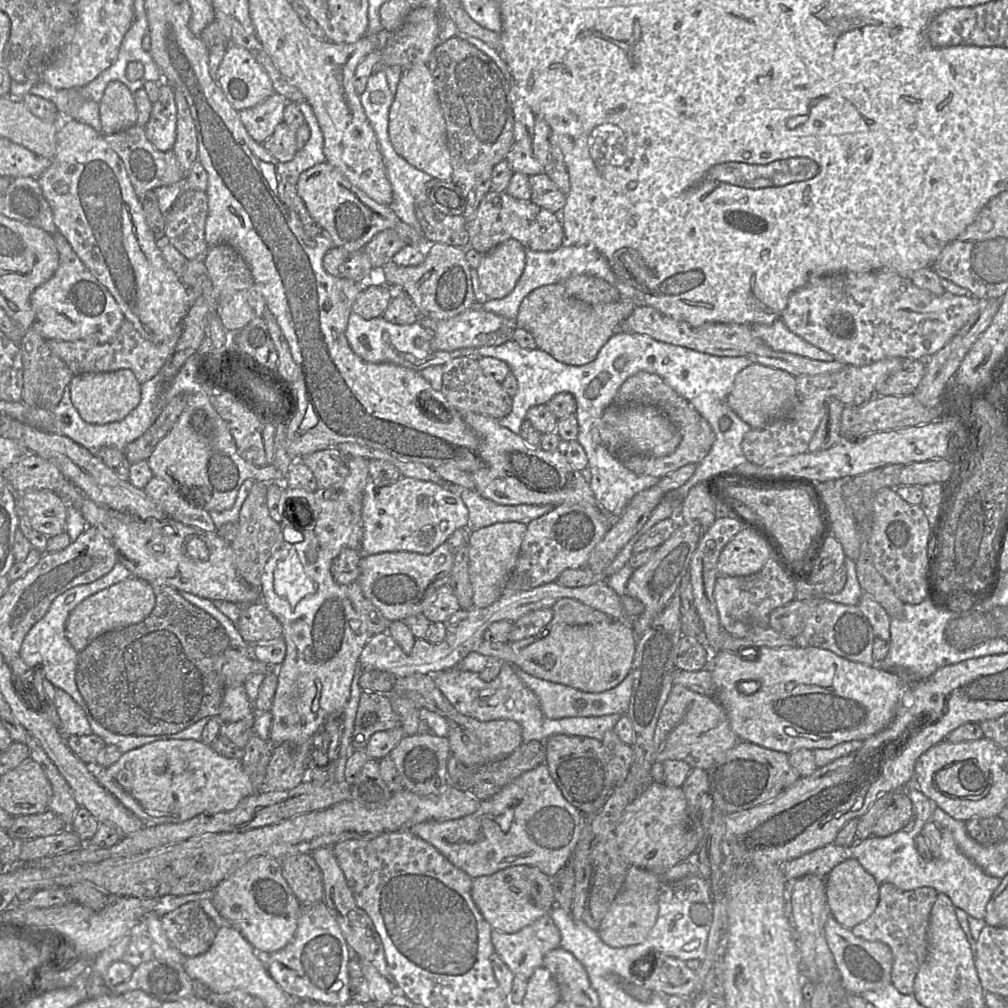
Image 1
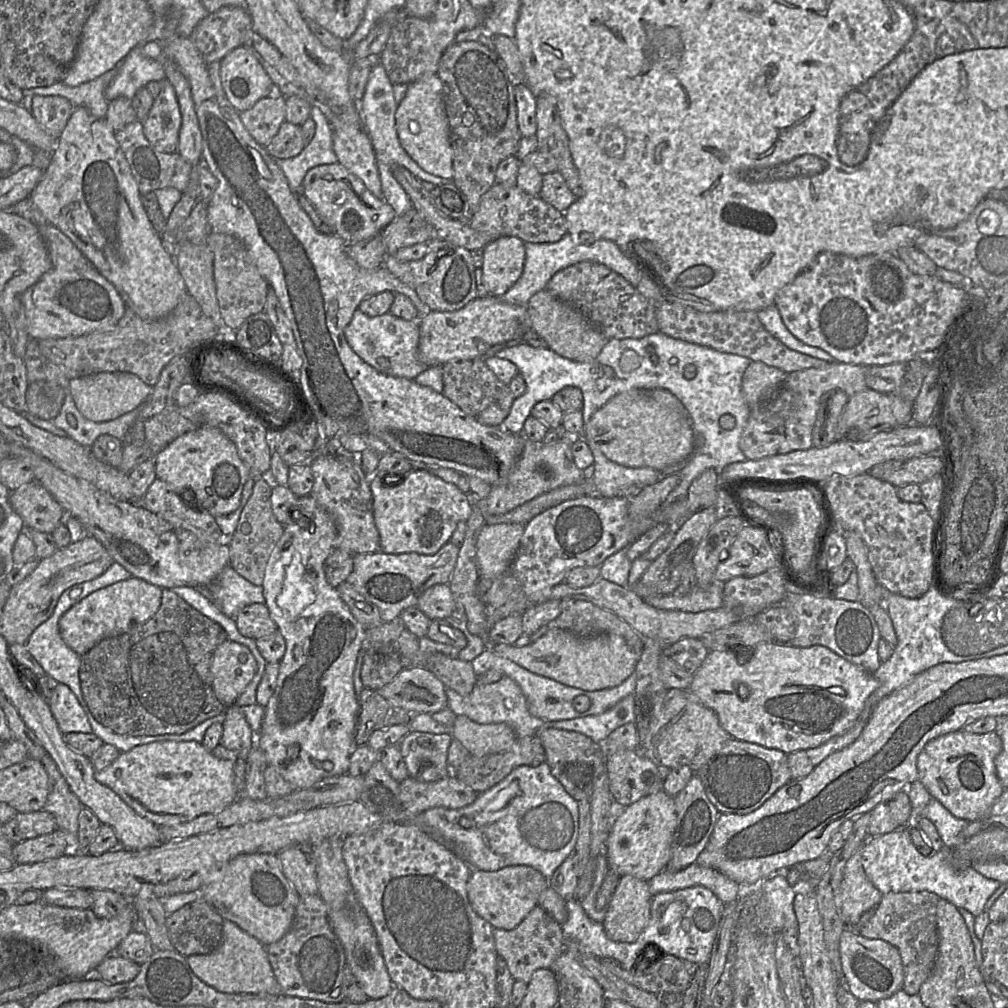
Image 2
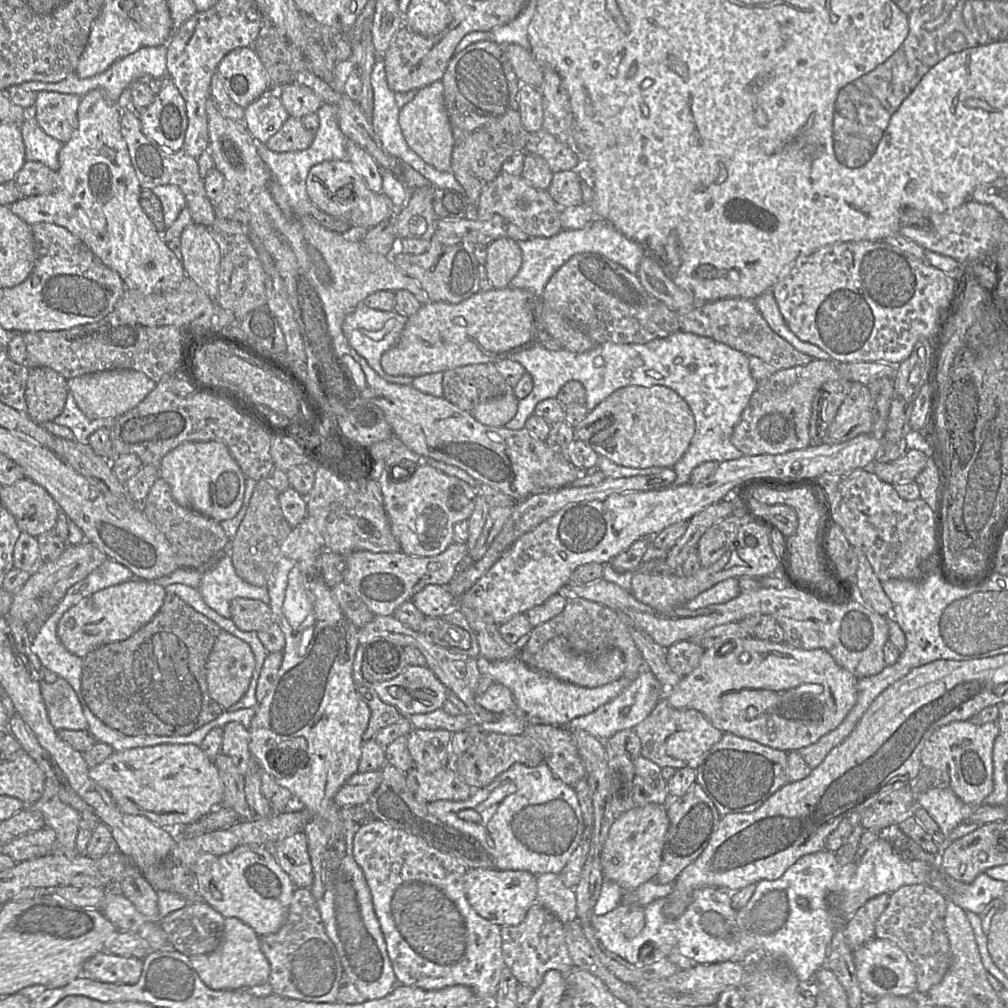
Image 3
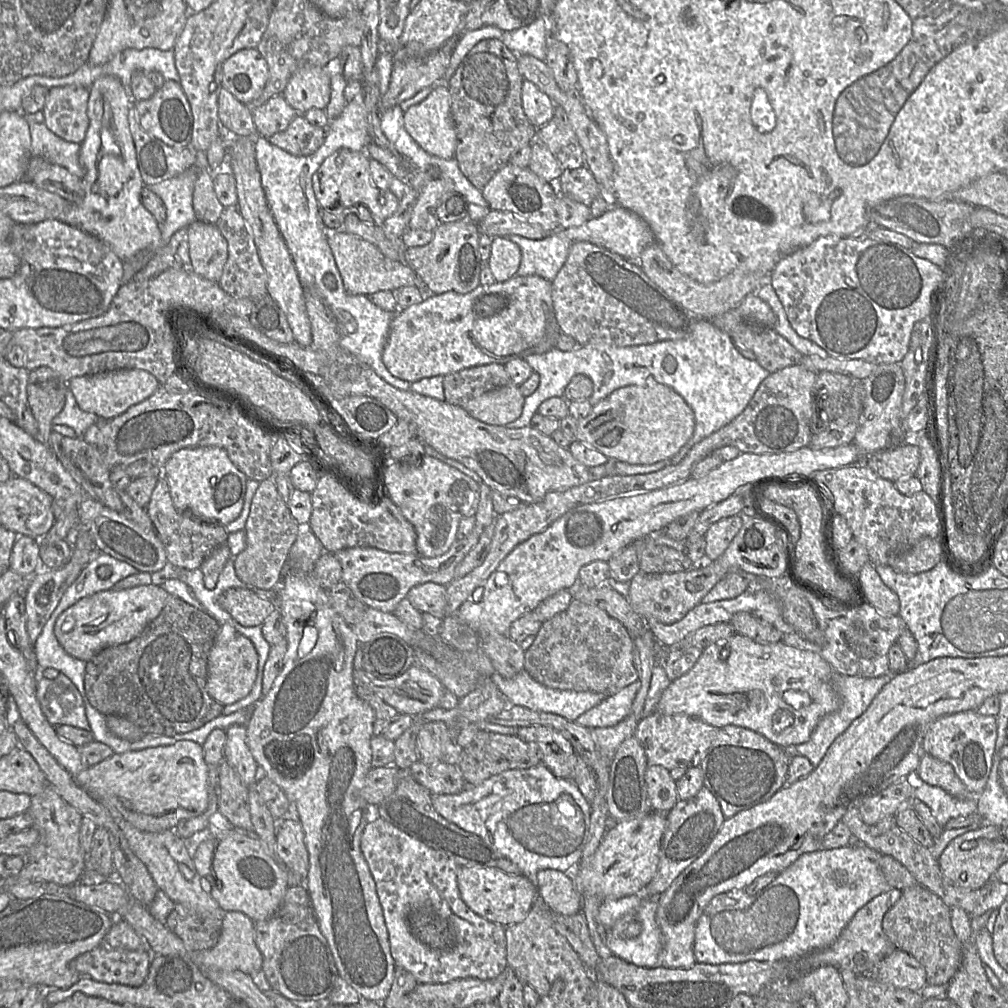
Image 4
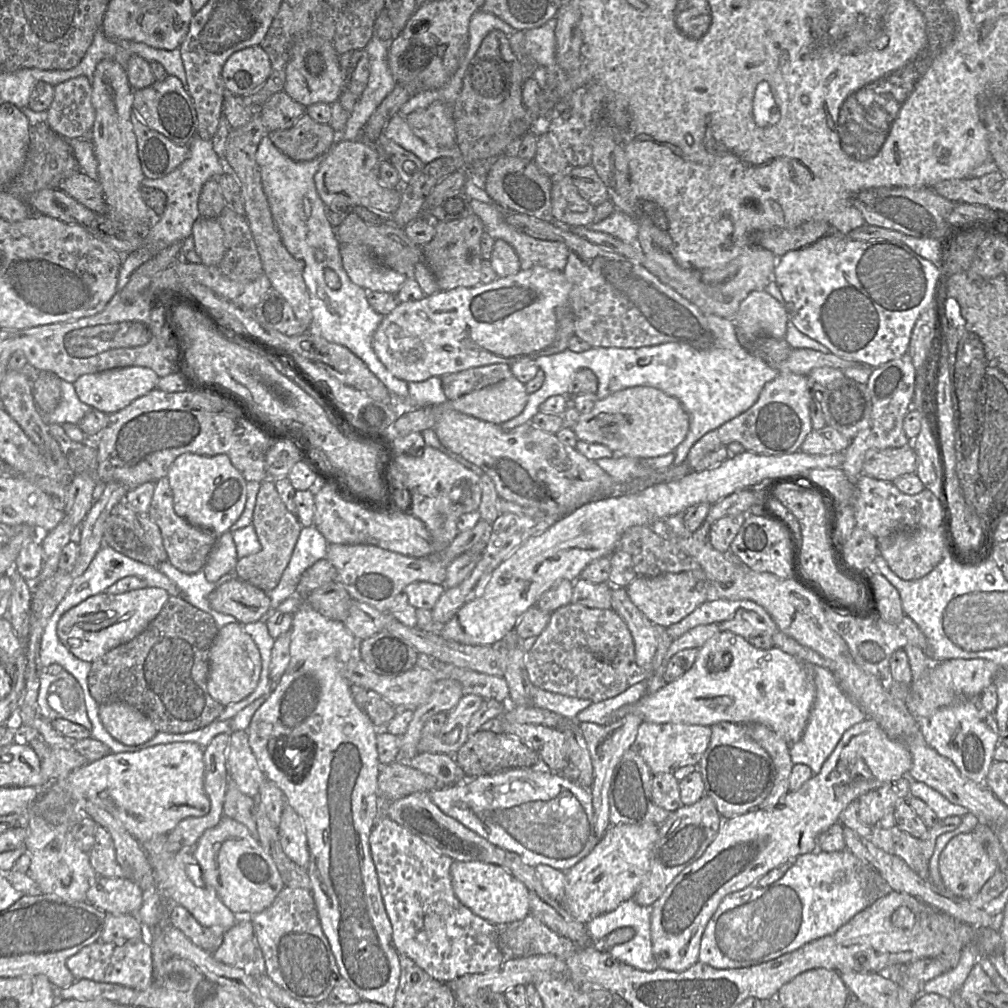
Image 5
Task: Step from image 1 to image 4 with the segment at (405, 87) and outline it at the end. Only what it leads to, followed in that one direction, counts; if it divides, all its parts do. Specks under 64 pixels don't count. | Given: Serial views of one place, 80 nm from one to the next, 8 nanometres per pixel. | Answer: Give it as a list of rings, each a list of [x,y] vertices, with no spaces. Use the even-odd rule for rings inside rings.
[[[448,86],[435,87],[423,101],[406,110],[403,119],[407,132],[426,152],[442,159],[451,159],[455,156],[457,136]]]

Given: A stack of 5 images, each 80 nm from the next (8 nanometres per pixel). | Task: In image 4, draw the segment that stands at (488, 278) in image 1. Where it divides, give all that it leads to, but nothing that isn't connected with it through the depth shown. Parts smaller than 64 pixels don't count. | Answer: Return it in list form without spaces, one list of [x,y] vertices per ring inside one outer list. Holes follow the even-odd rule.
[[[495,237],[491,245],[491,255],[487,262],[494,279],[498,283],[514,277],[521,263],[520,248],[507,237]]]

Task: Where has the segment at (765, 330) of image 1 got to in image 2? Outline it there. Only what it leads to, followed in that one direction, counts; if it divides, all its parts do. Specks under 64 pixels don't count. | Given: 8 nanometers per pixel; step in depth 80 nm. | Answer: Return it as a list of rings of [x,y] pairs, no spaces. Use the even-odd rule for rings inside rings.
[[[772,304],[757,313],[766,330],[788,348],[827,362],[835,361],[828,352],[819,347],[808,345],[795,337],[784,324],[776,304]]]

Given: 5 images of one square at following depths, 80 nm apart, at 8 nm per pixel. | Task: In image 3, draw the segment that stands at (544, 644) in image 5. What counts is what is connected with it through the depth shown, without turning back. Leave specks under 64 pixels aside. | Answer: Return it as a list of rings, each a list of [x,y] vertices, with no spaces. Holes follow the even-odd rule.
[[[575,595],[566,596],[566,605],[560,614],[531,630],[529,633],[530,639],[519,652],[519,658],[528,667],[533,667],[533,657],[541,650],[544,644],[556,636],[562,636],[567,639],[575,652],[584,655],[595,655],[609,648],[619,649],[623,653],[625,660],[623,677],[631,681],[636,679],[644,667],[644,659],[635,645],[627,626],[618,614],[599,603]]]

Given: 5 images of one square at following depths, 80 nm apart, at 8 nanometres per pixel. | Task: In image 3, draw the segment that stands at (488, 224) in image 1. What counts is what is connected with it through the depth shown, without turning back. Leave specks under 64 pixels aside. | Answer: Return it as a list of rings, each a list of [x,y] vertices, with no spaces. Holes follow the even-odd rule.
[[[500,172],[480,195],[477,219],[486,221],[498,214],[530,237],[551,237],[562,230],[559,208],[548,190],[533,187],[521,175]]]

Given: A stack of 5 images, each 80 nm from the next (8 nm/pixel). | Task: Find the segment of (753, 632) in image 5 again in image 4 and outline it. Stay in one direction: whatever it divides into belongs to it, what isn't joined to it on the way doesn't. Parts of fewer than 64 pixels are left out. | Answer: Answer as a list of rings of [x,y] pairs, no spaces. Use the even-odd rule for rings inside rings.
[[[746,612],[734,614],[729,622],[735,633],[750,638],[759,644],[782,642],[782,633],[770,623]]]

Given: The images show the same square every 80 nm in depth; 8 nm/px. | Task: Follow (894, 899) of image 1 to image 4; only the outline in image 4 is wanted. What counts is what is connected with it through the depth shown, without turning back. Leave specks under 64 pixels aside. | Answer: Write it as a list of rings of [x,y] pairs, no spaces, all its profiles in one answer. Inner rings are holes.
[[[920,884],[900,890],[900,898],[884,915],[883,931],[895,948],[907,952],[925,968],[927,985],[947,985],[962,959],[962,946],[951,924],[951,908]]]

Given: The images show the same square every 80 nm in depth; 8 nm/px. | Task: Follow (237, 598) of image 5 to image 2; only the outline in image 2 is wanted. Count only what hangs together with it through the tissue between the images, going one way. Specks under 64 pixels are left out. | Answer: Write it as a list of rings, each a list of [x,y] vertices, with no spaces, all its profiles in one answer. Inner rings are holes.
[[[253,603],[245,606],[234,619],[239,633],[254,640],[267,637],[278,630],[264,603]]]

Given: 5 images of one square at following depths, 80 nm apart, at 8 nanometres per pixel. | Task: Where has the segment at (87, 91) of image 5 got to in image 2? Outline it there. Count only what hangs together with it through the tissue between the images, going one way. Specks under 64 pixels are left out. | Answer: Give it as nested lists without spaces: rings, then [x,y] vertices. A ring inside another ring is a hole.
[[[34,95],[31,100],[31,114],[56,141],[74,110],[73,104],[61,96]]]

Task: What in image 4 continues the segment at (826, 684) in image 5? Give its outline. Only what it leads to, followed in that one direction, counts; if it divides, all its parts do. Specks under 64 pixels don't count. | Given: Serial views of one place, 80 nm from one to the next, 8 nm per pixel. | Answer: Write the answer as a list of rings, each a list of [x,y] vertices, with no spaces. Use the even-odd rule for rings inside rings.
[[[890,671],[876,678],[835,674],[834,687],[839,698],[838,708],[825,715],[818,722],[807,742],[784,748],[784,752],[787,754],[789,759],[794,756],[804,756],[810,761],[813,768],[816,768],[832,743],[851,725],[855,719],[860,717],[867,710],[876,695],[894,678],[894,676],[895,674]]]

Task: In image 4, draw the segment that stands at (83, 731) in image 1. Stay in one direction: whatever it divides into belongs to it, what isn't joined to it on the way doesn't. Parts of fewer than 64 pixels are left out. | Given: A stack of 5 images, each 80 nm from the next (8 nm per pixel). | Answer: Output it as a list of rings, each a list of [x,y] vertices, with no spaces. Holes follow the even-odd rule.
[[[59,673],[55,679],[38,676],[36,696],[48,722],[90,731],[81,694],[73,682]]]

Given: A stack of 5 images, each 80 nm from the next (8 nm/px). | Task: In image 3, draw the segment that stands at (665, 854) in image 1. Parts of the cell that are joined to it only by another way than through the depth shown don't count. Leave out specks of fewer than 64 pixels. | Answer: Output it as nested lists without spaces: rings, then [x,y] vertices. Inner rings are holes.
[[[636,805],[617,816],[600,855],[604,878],[614,881],[624,891],[635,890],[654,879],[662,863],[662,851],[668,828],[667,805]]]

